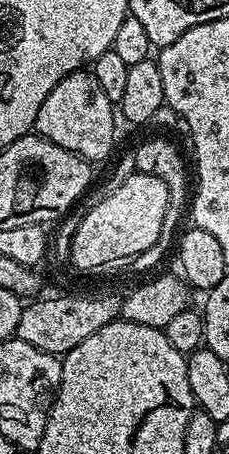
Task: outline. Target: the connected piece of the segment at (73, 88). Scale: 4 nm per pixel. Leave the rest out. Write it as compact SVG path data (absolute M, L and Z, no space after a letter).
M82 70L67 74L47 98L43 98L43 106L39 106L37 123L35 125L36 135L47 138L55 142L55 146L63 146L63 150L71 150L79 154L90 162L105 160L109 156L109 151L113 148L113 112L115 116L115 105L103 94L103 89L99 86L99 81L93 77L92 71Z

